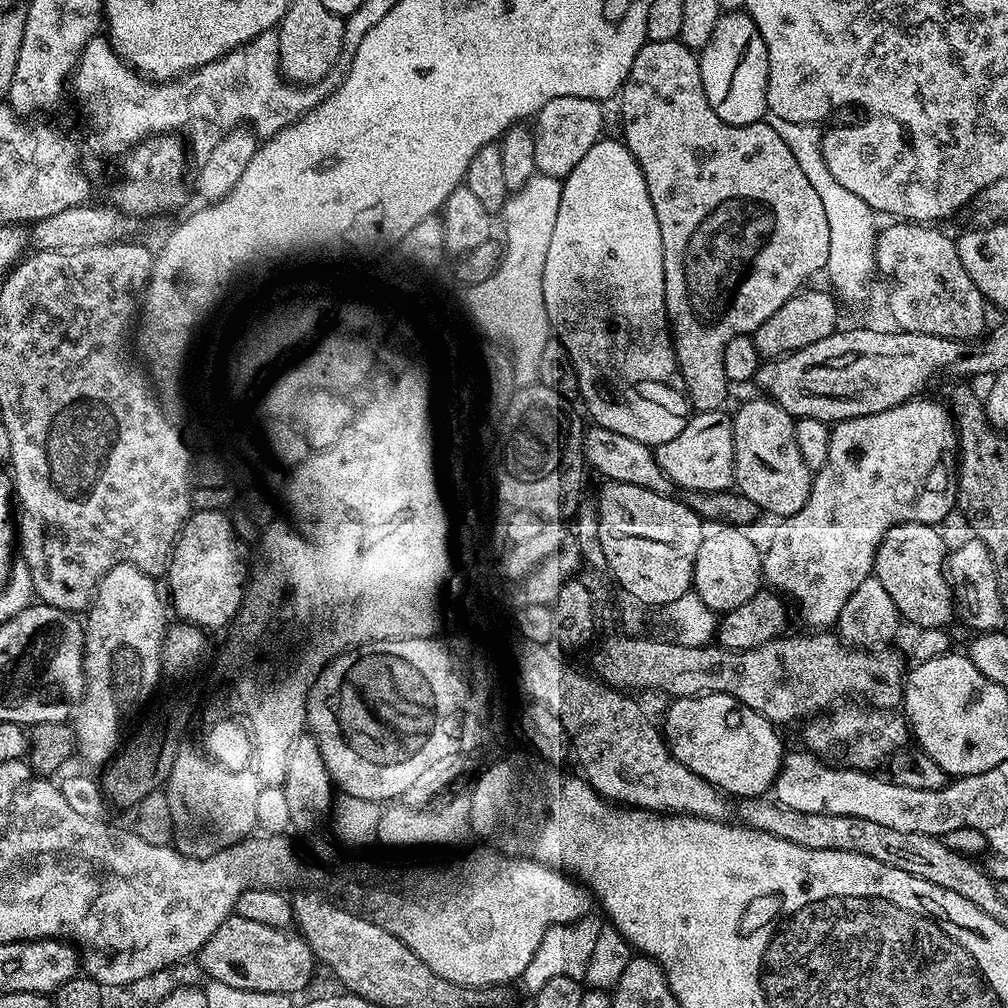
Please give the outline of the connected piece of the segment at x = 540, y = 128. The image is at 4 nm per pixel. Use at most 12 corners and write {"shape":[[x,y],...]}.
{"shape":[[554,98],[534,117],[542,176],[570,174],[601,139],[601,101]]}

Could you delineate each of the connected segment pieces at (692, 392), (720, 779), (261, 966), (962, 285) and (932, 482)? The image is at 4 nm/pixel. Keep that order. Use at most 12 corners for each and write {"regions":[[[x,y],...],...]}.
{"regions":[[[648,40],[618,93],[662,230],[696,412],[726,342],[828,267],[814,186],[722,122],[697,53]],[[726,694],[682,696],[662,732],[732,798],[764,796],[786,747]],[[229,916],[200,947],[208,980],[297,994],[317,961],[282,928]],[[931,223],[876,237],[897,329],[985,335],[984,295]],[[943,403],[841,420],[762,556],[809,629],[839,621],[893,526],[954,512]]]}

